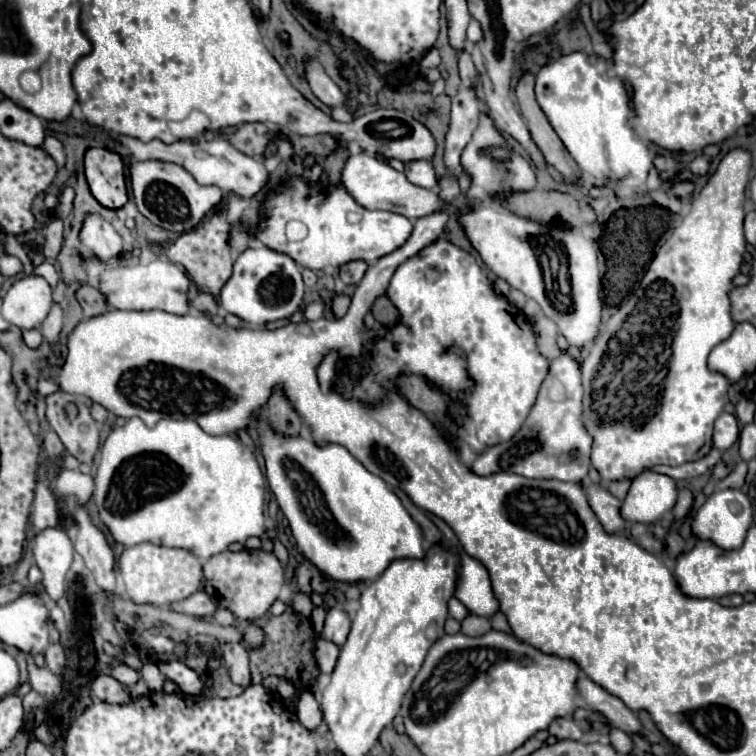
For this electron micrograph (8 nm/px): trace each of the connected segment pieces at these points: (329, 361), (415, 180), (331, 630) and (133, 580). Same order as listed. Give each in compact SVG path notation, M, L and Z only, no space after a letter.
M330 354L328 358L324 358L324 362L318 368L318 378L320 384L324 386L324 390L332 390L332 380L338 376L338 366L336 366L336 354Z
M408 162L404 164L404 174L412 184L420 188L434 188L438 182L430 162Z
M336 606L326 614L326 622L324 622L324 630L322 630L322 638L328 642L334 642L336 646L342 646L346 642L346 636L350 632L350 620L344 608Z
M142 542L130 548L124 548L118 560L120 576L126 584L126 594L136 604L152 604L152 606L170 606L198 592L202 586L202 564L188 550L172 550L166 546L156 546L150 542Z

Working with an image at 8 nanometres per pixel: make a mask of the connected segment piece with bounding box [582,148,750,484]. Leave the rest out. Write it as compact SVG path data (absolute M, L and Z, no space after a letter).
M740 148L728 152L718 164L716 174L692 202L682 224L654 256L638 290L634 290L634 300L622 302L616 314L596 336L592 344L594 348L590 348L582 360L582 422L594 440L590 458L592 466L606 484L622 478L636 478L658 464L680 466L700 460L712 448L712 430L716 418L724 412L728 380L722 374L708 370L706 360L710 350L726 340L734 330L728 292L732 290L732 278L738 274L742 254L746 250L744 194L748 174L750 154Z

